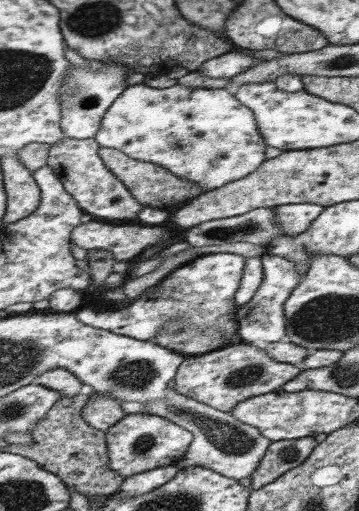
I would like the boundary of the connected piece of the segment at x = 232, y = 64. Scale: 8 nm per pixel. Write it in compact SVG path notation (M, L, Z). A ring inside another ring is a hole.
M231 51L230 53L222 54L217 58L206 61L204 65L198 67L198 74L202 74L204 78L226 78L236 77L236 74L254 67L258 62L258 58L250 56L250 54L242 54L242 52Z

